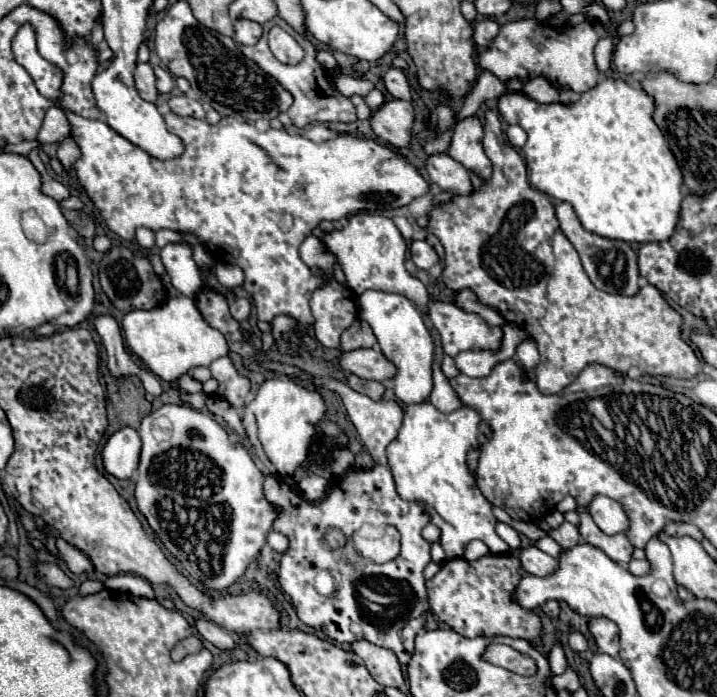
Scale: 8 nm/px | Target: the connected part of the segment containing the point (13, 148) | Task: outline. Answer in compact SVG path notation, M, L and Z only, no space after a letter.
M37 140L22 141L16 145L6 144L4 150L6 151L7 148L7 152L27 156L32 149L37 148L38 146L39 143Z

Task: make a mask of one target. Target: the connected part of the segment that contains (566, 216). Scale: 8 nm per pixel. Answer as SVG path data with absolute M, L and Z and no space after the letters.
M557 202L555 204L555 214L557 220L561 224L563 234L567 236L567 240L575 246L575 250L579 252L579 258L583 262L583 268L587 272L587 276L591 278L591 282L605 292L611 294L625 294L631 296L633 292L637 292L637 278L639 278L639 270L637 270L637 254L633 252L633 248L623 242L623 240L609 240L603 238L595 232L589 232L583 228L583 224L577 220L573 206L569 202Z

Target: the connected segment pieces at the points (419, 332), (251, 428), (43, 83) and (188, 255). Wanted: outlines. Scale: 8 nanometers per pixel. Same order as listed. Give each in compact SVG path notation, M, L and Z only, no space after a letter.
M367 290L359 296L361 318L369 322L381 352L389 362L395 364L397 374L393 376L395 382L395 396L405 404L419 404L429 400L433 392L433 368L431 362L435 358L435 342L431 330L427 328L421 312L415 304L401 296L401 294L387 294L377 290Z
M269 378L261 384L255 400L243 408L243 424L249 441L259 454L267 454L273 470L279 478L291 476L295 468L305 462L311 444L315 444L315 432L325 418L327 404L319 390L295 384L289 378Z
M25 24L19 28L15 40L13 40L13 54L15 60L31 74L31 78L37 84L37 90L43 96L49 96L53 100L59 98L59 86L61 86L61 70L53 64L49 64L35 46L35 32L31 24Z
M187 242L167 244L161 250L161 260L175 290L183 296L193 298L197 294L197 288L203 286L199 266L193 260L193 248Z

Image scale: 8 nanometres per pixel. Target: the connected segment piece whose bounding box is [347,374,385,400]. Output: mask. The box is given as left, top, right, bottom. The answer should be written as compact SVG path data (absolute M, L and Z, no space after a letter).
M349 374L347 380L349 380L349 386L351 386L355 392L365 394L365 396L369 396L369 398L373 398L373 400L381 400L383 394L385 394L385 386L383 386L381 382L363 380L363 378L357 378L357 376L353 376L353 374Z

